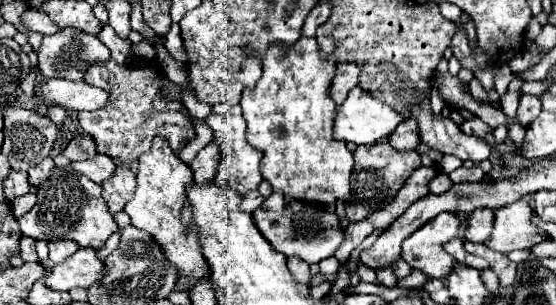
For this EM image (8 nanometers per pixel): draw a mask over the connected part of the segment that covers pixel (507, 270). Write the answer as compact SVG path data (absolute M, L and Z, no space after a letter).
M465 242L465 250L485 258L489 262L489 268L497 274L501 286L513 286L517 282L517 264L511 262L505 254L497 254L495 250L489 250L487 246L475 242Z

